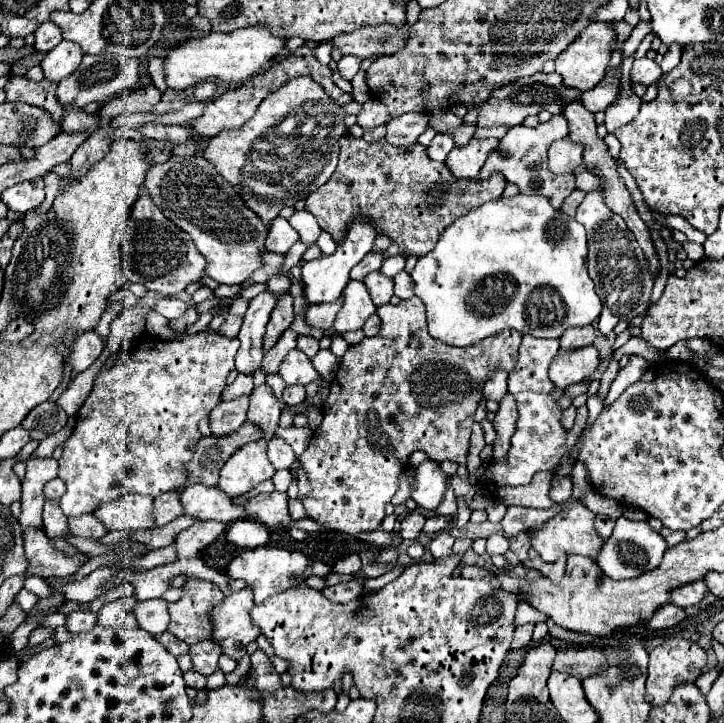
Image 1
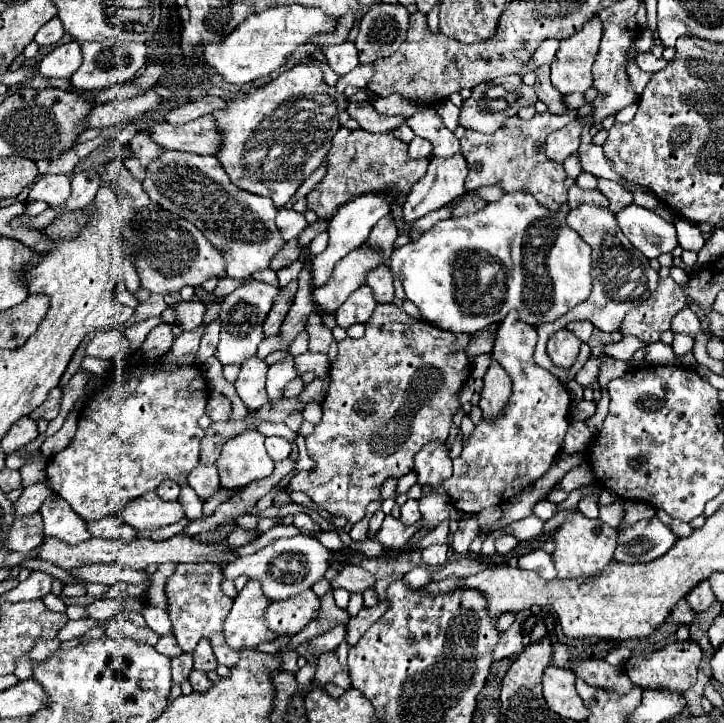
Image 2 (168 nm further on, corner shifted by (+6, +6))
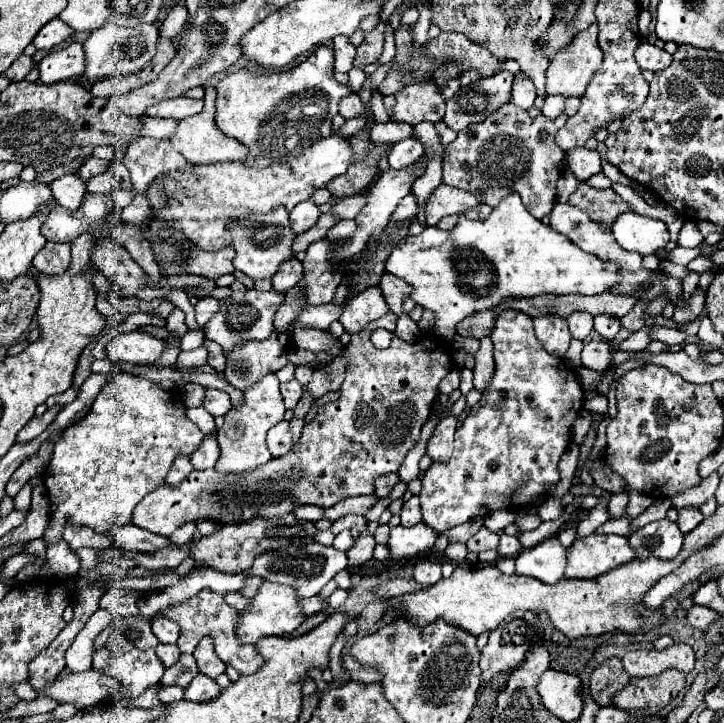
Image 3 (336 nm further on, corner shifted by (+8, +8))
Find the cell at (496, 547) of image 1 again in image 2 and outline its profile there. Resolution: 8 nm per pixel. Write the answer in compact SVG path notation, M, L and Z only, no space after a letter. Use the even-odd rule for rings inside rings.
M501 535L501 537L497 539L497 553L501 553L501 555L509 553L511 549L515 549L517 543L519 543L519 541L517 541L515 537L511 537L511 535Z

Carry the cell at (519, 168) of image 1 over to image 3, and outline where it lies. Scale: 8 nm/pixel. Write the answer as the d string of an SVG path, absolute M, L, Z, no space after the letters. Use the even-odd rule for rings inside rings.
M505 103L501 109L489 115L489 119L485 119L483 123L469 125L467 129L459 131L457 139L447 145L449 155L445 157L445 163L443 163L443 183L465 189L465 191L473 191L489 207L495 207L509 193L519 193L525 207L531 211L531 215L537 219L543 219L547 213L551 213L555 205L555 183L559 175L563 173L565 153L555 145L553 137L565 125L565 121L567 121L565 113L559 115L557 119L549 119L543 113L537 117L529 117L525 109L513 103Z

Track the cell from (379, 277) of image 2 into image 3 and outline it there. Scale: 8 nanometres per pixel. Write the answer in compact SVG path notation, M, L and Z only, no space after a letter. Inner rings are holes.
M385 273L381 277L381 283L379 283L379 289L389 305L389 311L393 311L395 315L401 315L401 305L403 305L403 299L409 295L409 285L401 279L401 277L395 277L391 273Z

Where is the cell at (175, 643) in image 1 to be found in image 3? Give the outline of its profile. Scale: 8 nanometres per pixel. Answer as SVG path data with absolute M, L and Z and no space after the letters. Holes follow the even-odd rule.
M159 643L155 647L155 651L157 651L157 655L159 655L159 659L163 661L165 667L171 667L179 659L179 655L181 655L177 645L165 645L165 643Z

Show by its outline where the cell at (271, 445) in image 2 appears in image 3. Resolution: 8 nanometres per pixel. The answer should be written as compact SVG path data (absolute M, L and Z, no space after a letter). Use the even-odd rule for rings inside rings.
M281 421L267 433L267 447L273 457L283 457L291 449L291 431L289 423Z

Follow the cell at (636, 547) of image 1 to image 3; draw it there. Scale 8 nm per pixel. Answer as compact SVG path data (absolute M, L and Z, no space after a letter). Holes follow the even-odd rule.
M661 519L633 531L629 545L639 561L645 561L653 555L659 559L673 559L681 551L683 533L679 533L679 527L669 519Z

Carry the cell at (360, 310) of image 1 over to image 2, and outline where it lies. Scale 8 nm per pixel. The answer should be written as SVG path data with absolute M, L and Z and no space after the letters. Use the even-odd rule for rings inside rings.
M361 285L335 311L337 325L343 327L343 329L349 329L355 323L367 323L371 319L371 313L373 313L375 307L377 307L377 301L375 301L375 297L371 293L371 287L369 285Z

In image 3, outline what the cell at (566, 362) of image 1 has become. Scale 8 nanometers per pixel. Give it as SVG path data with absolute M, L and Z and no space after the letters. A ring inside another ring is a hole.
M545 315L545 317L535 317L533 325L535 325L537 339L545 347L545 351L549 351L549 355L563 357L567 353L569 341L571 341L567 319Z

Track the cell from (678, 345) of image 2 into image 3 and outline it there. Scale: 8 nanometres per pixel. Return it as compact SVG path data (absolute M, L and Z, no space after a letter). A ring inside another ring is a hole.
M655 327L653 329L653 339L669 345L669 347L675 347L675 345L683 345L687 341L687 335L679 329L671 329L671 327Z

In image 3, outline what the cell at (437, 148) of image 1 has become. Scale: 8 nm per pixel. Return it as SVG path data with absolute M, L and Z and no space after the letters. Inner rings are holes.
M409 137L405 141L395 143L391 153L389 153L391 169L403 169L403 167L417 163L417 159L421 159L421 151L423 151L421 141L415 137Z

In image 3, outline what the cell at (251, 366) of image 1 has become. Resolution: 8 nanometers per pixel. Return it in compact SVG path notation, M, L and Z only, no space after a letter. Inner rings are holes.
M257 289L233 291L231 297L221 301L219 311L203 327L205 337L219 343L223 347L223 353L231 353L237 349L237 345L247 341L267 339L275 331L273 315L281 303L283 303L283 293L277 293L273 289L271 291L257 291Z

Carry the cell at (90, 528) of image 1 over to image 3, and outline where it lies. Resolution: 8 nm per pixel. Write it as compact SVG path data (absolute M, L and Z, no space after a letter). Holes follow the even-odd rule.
M123 525L123 527L113 527L109 531L109 535L113 537L113 541L129 551L141 551L141 553L153 553L161 547L169 545L169 539L161 537L161 535L153 535L137 525Z

